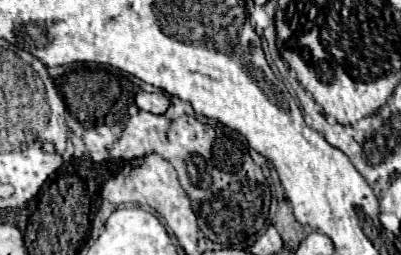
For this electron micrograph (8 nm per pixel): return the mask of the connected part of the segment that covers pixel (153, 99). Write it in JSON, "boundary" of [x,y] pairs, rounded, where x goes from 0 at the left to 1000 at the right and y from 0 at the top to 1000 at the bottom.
{"boundary":[[[349,357],[339,373],[334,404],[339,404],[344,427],[369,435],[369,443],[389,443],[389,451],[404,451],[419,427],[419,380],[409,365],[364,365],[364,357]]]}

